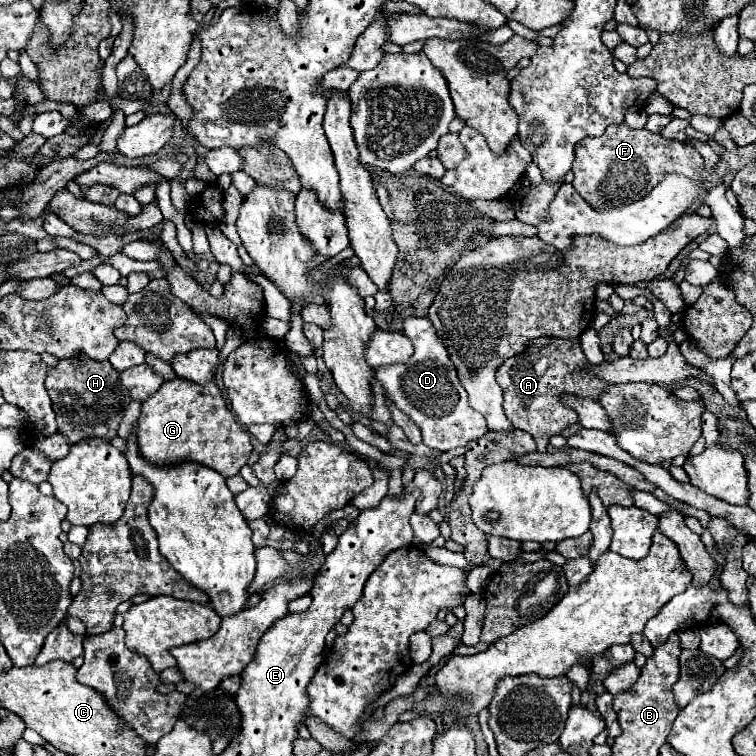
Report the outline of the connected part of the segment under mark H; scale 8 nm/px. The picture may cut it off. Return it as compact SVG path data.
M83 354L59 360L57 368L47 370L45 386L57 414L59 432L67 436L69 444L75 444L81 438L111 440L117 436L123 412L131 402L129 392L125 392L125 388L117 382L117 374L119 372L113 370L109 360L95 362L85 358Z

